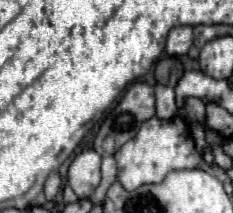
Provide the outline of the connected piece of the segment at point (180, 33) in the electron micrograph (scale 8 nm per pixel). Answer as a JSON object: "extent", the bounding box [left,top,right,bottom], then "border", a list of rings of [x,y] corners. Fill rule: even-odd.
{"extent":[166,26,194,56],"border":[[[190,26],[172,28],[168,32],[168,38],[166,38],[166,54],[168,56],[184,56],[184,54],[188,54],[188,50],[192,46],[192,40],[194,40],[194,34],[192,34]]]}

